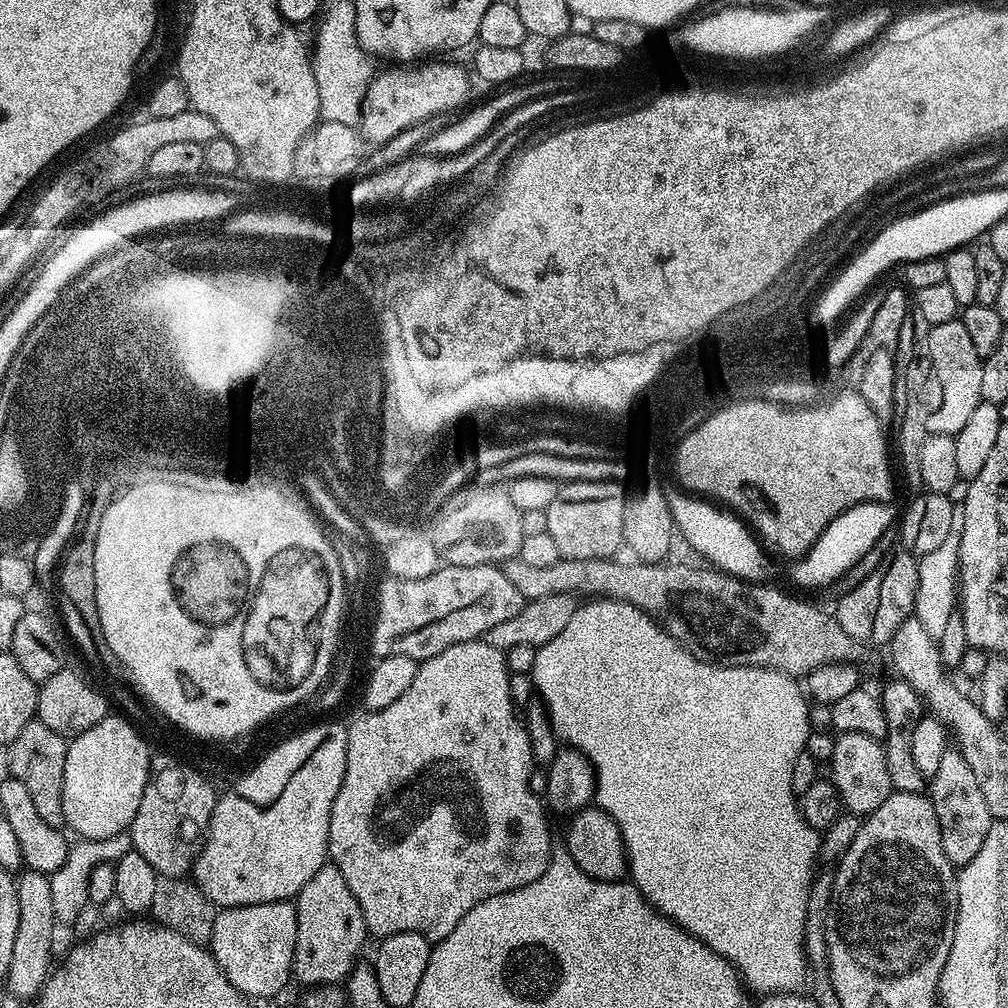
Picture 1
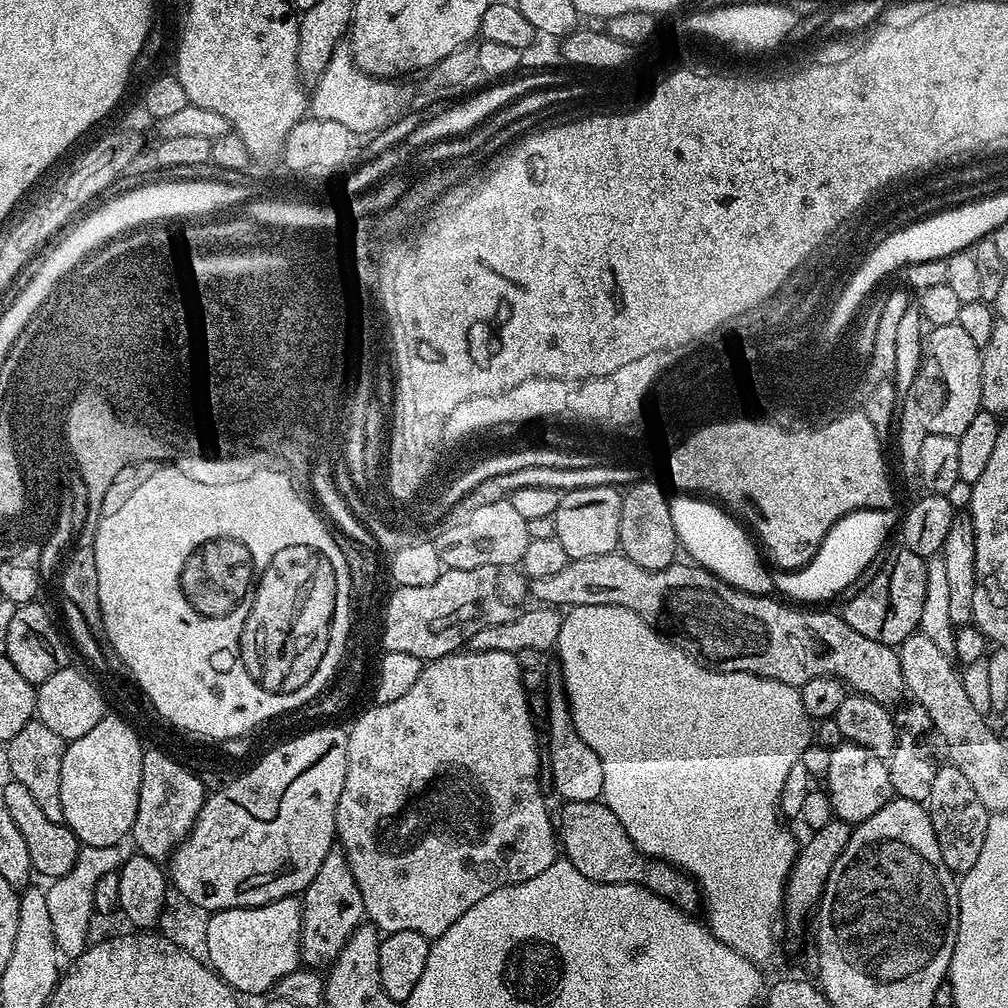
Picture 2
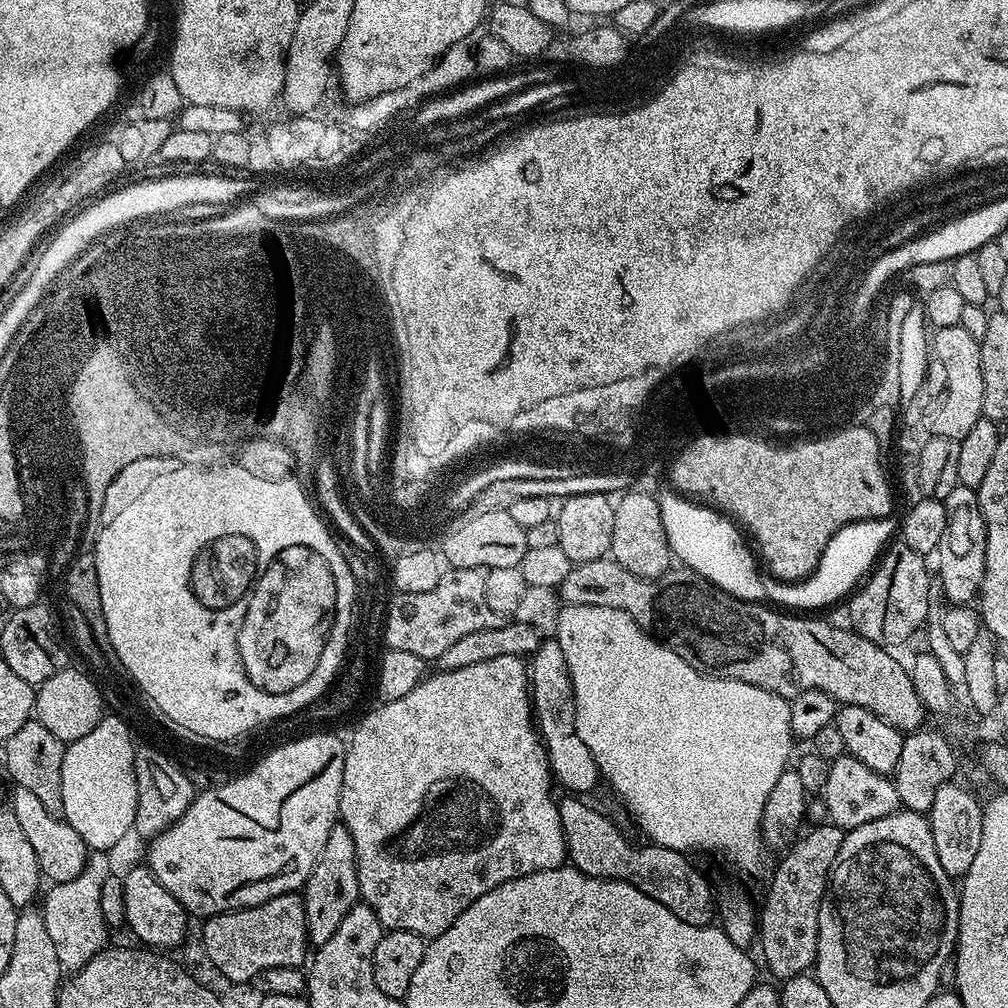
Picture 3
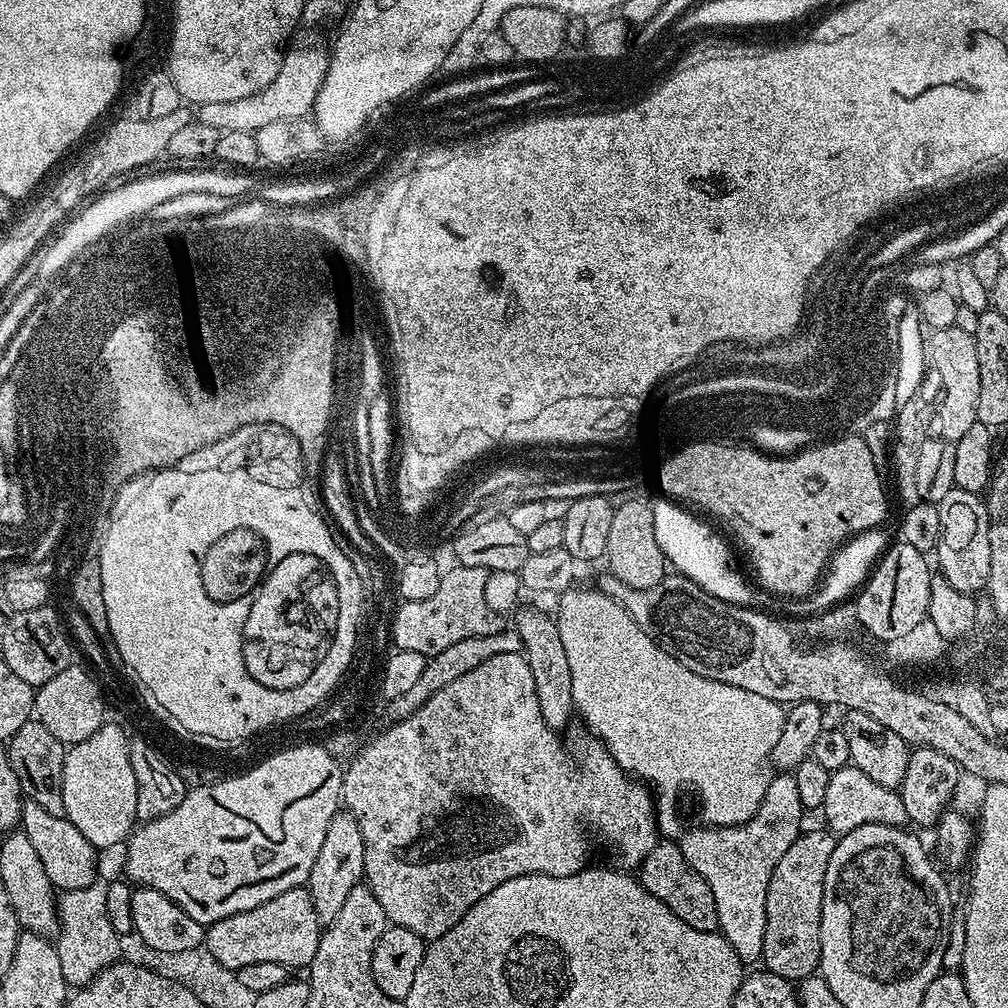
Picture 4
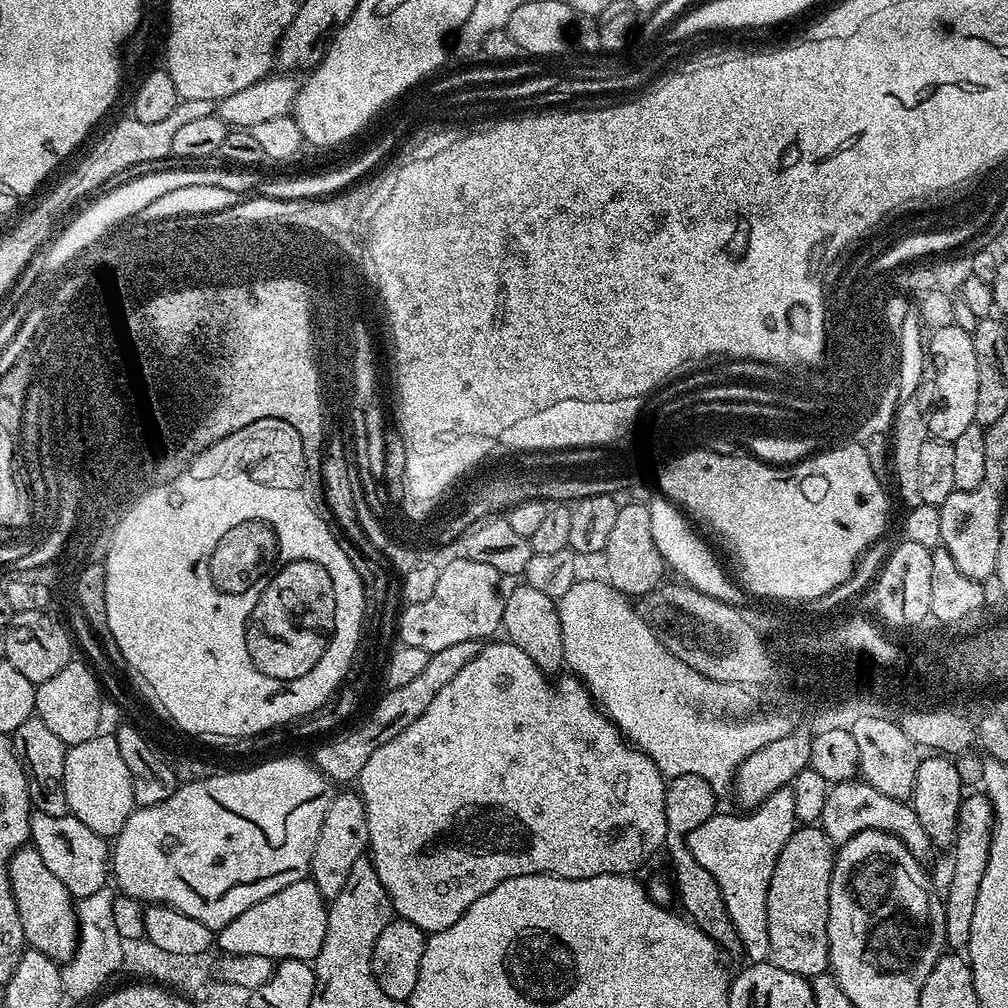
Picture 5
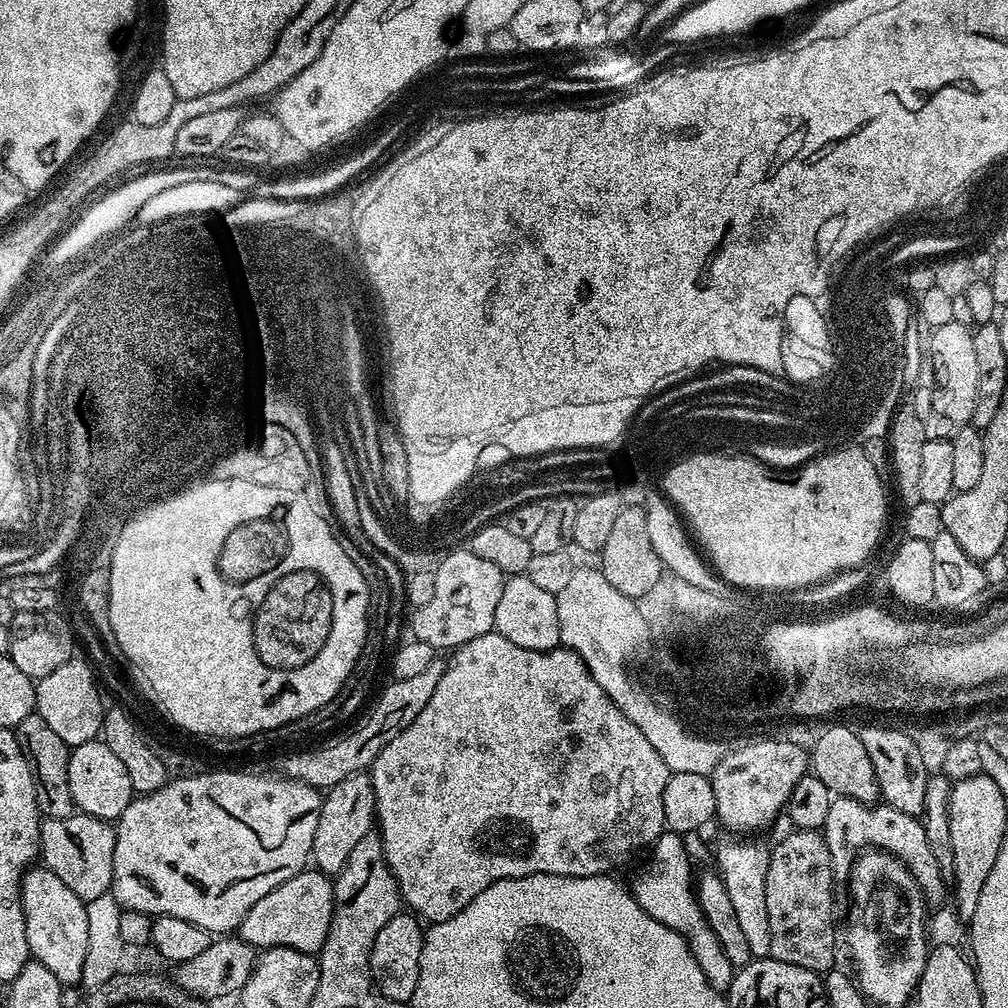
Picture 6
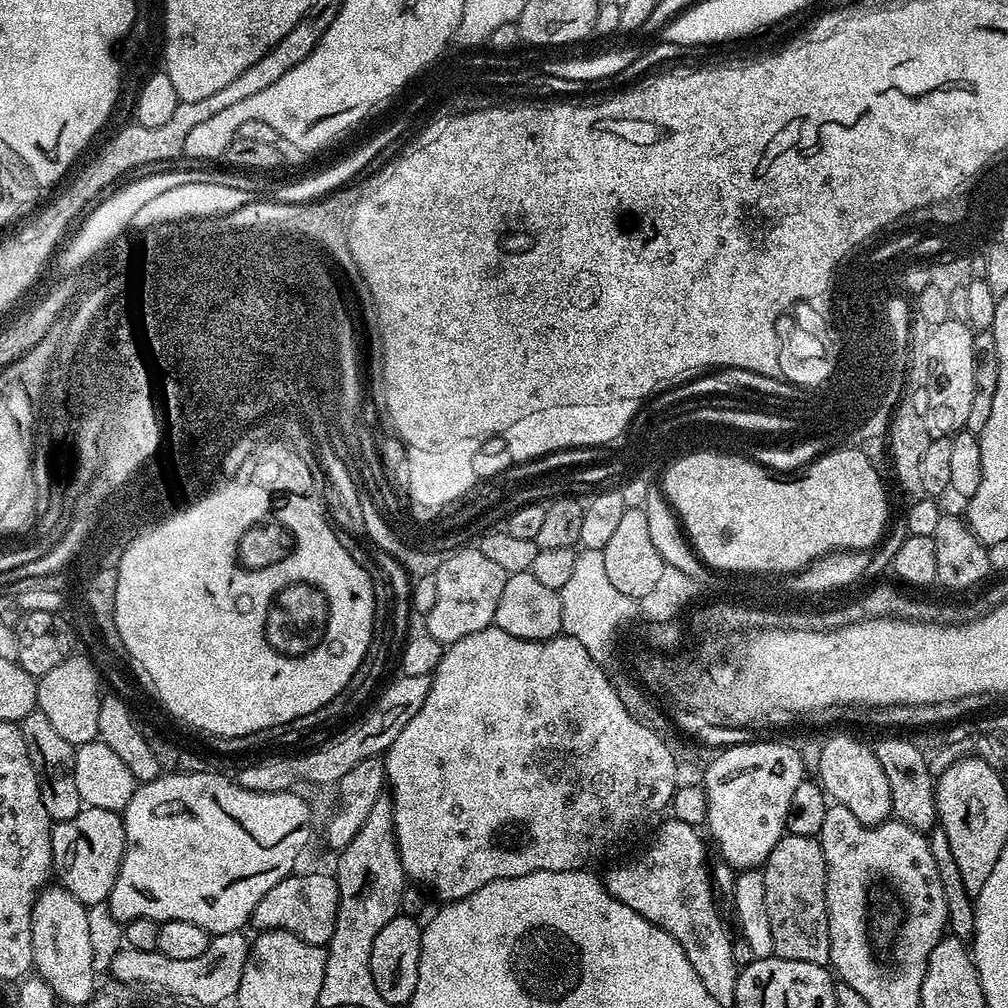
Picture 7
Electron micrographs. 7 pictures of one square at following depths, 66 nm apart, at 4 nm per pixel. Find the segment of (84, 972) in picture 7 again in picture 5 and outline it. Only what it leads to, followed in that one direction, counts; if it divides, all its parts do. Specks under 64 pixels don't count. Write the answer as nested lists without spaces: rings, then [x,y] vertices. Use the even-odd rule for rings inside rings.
[[[25,846],[19,848],[15,854],[10,858],[8,863],[8,877],[10,878],[10,886],[12,887],[12,893],[14,894],[14,902],[18,906],[18,918],[22,922],[22,934],[24,935],[24,942],[27,947],[38,950],[42,954],[46,954],[46,958],[57,962],[65,962],[71,959],[75,954],[76,943],[79,941],[79,922],[76,920],[76,907],[74,903],[74,897],[66,890],[66,886],[62,886],[62,881],[50,869],[46,867],[46,862],[42,858],[42,854],[38,854],[38,850],[31,846]]]

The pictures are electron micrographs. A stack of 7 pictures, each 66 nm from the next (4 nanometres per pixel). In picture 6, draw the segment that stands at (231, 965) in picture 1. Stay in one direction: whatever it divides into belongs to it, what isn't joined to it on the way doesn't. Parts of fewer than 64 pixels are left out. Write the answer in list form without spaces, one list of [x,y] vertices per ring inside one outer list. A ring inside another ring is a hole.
[[[305,870],[294,874],[294,878],[286,878],[282,886],[274,886],[266,898],[254,902],[250,906],[250,914],[242,918],[238,935],[241,940],[252,945],[257,950],[266,948],[293,948],[299,952],[319,953],[321,946],[326,942],[326,934],[330,934],[330,922],[334,914],[334,890],[333,881],[319,870]]]

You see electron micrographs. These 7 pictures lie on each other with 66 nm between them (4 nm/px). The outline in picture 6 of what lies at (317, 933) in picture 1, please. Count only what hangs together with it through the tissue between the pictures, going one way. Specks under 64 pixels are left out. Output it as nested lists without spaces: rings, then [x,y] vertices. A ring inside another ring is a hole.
[[[363,771],[350,774],[350,778],[342,778],[338,786],[329,788],[323,793],[318,826],[314,826],[311,863],[325,876],[335,878],[342,870],[342,866],[346,866],[346,858],[350,858],[354,846],[358,846],[358,842],[362,842],[362,838],[366,838],[373,831],[375,824],[376,799],[371,775]]]

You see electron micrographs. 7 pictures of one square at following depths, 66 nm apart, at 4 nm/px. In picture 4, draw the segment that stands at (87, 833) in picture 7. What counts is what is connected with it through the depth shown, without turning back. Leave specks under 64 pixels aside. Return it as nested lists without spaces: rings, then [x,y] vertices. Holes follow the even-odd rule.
[[[25,799],[24,808],[20,811],[19,827],[34,845],[34,851],[38,853],[38,858],[42,862],[43,868],[46,869],[46,878],[50,878],[53,888],[65,892],[79,890],[82,887],[90,886],[92,881],[97,879],[96,856],[98,856],[98,850],[90,842],[86,842],[86,838],[79,832],[78,826],[74,826],[67,818],[46,814],[46,810],[42,810],[42,806],[38,806],[38,802]]]

